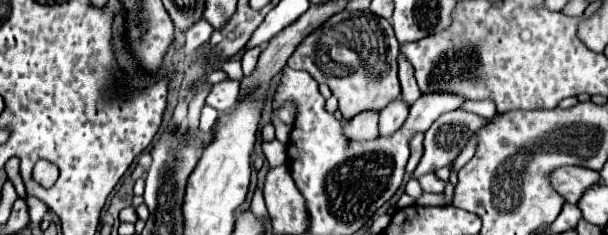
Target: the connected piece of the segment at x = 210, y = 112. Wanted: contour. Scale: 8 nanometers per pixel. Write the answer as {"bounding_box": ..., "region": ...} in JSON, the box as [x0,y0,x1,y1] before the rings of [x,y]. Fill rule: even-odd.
{"bounding_box":[199,105,219,133],"region":[[[205,105],[205,107],[201,109],[201,119],[199,119],[201,123],[199,123],[199,131],[201,131],[201,133],[209,133],[209,131],[213,129],[217,117],[219,117],[219,113],[217,113],[213,107]]]}

